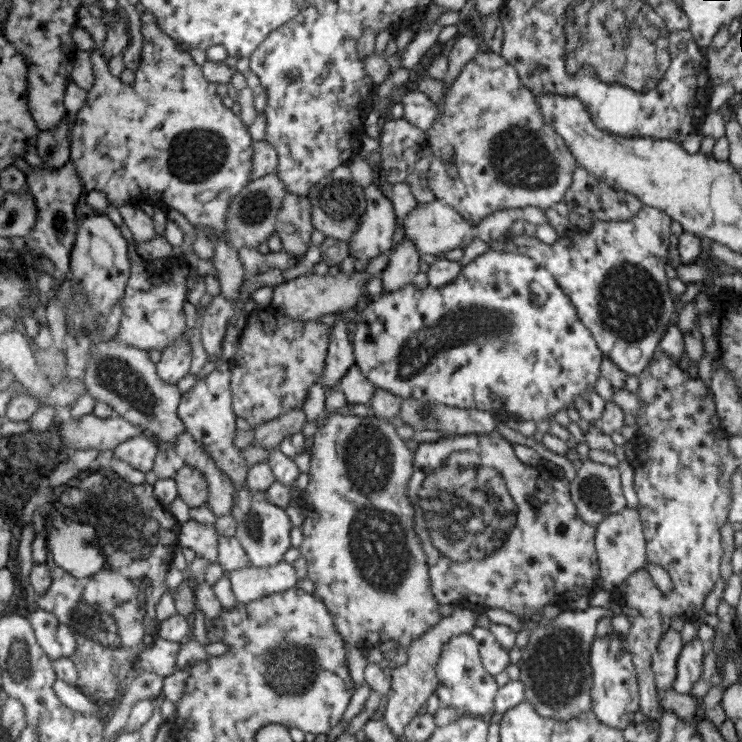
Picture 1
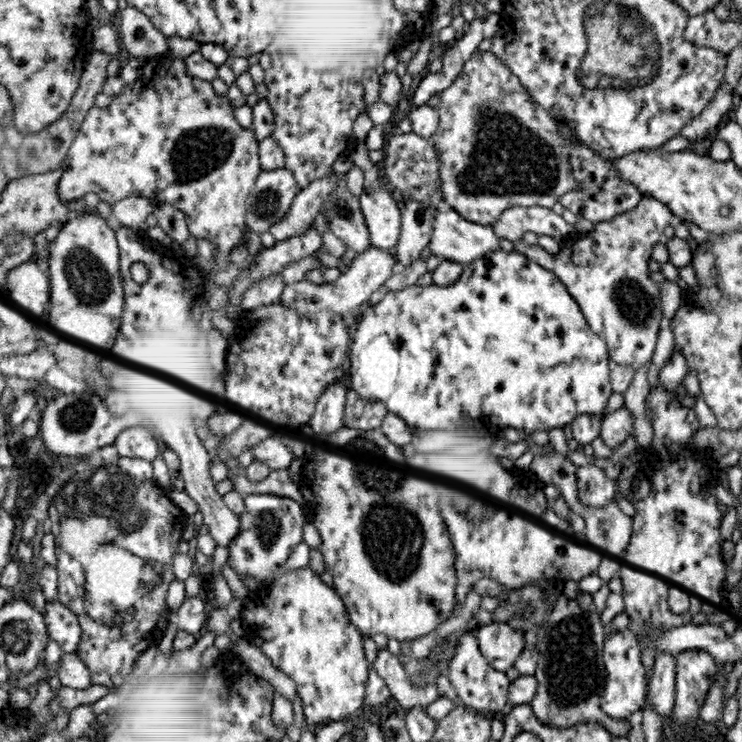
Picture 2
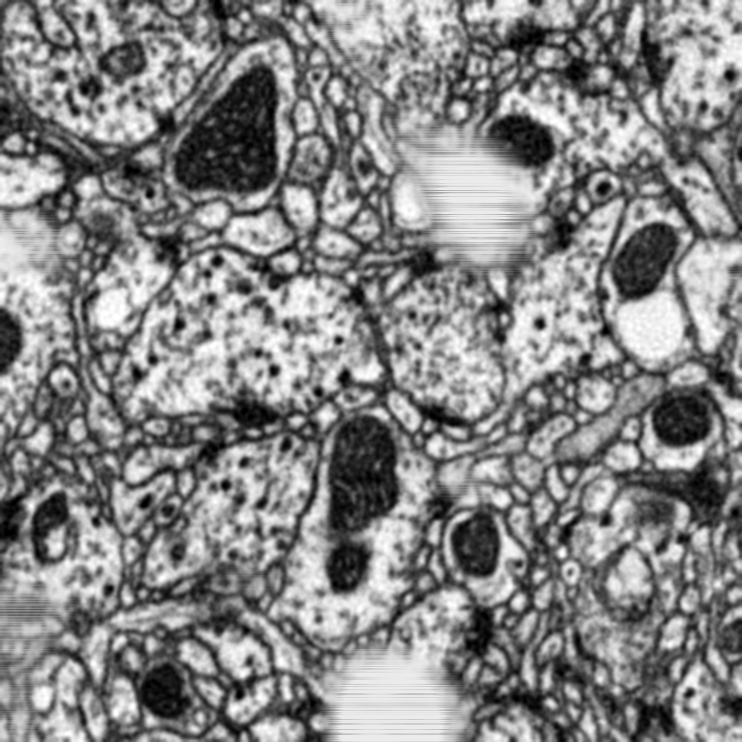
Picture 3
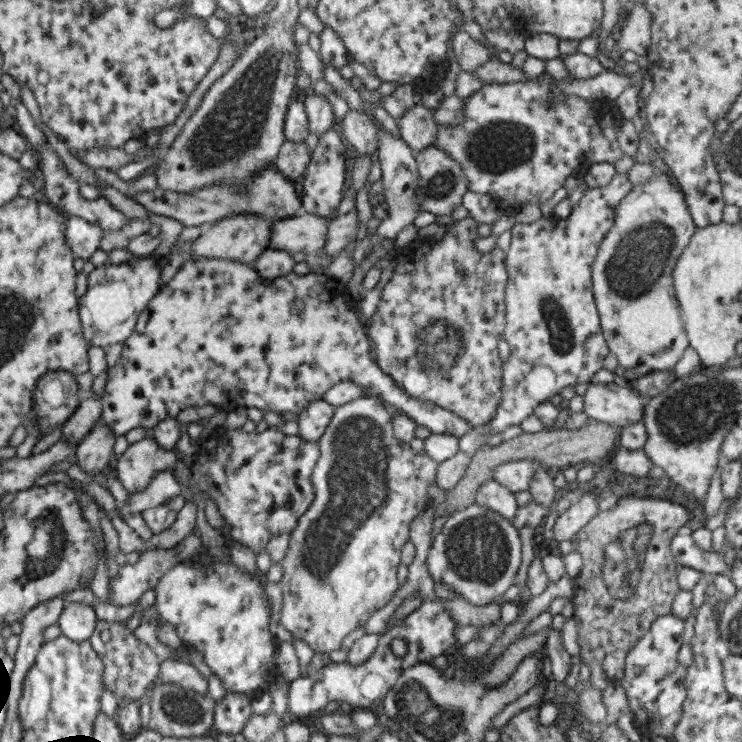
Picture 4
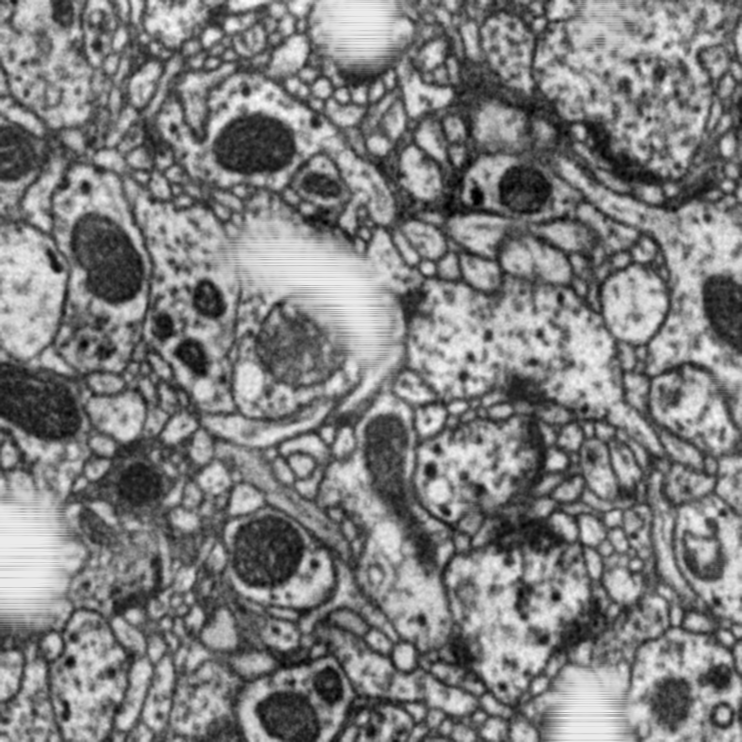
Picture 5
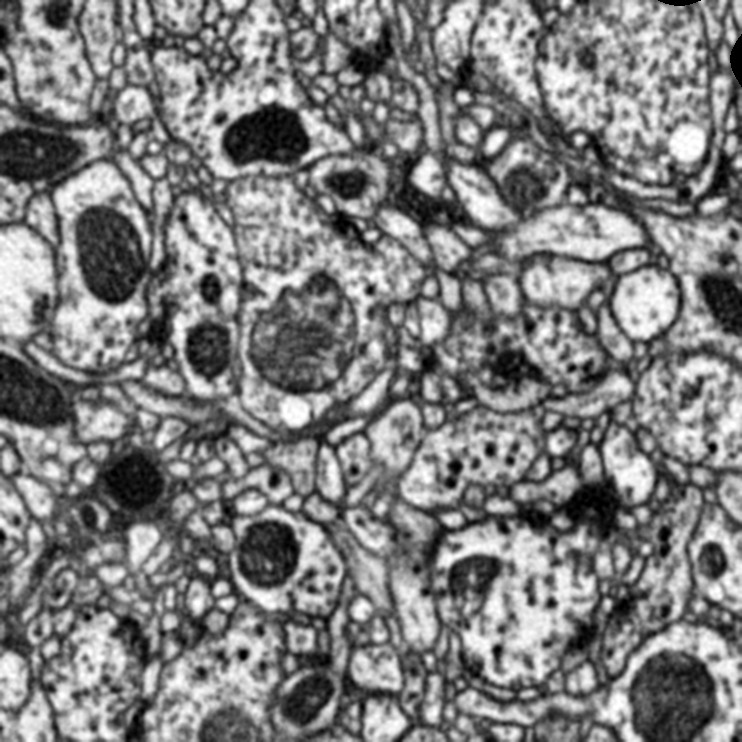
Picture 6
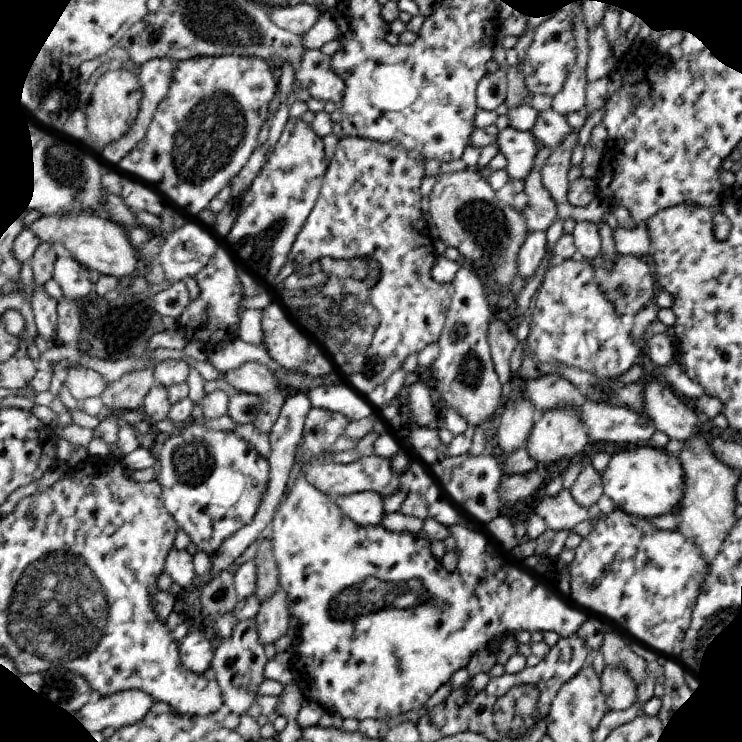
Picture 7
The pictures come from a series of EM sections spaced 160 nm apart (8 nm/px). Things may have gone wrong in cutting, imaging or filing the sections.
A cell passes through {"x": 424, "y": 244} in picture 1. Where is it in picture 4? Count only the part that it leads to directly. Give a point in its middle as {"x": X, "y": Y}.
{"x": 241, "y": 238}

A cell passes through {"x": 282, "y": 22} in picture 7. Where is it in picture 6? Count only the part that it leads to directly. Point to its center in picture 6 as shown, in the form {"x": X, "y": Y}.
{"x": 135, "y": 103}

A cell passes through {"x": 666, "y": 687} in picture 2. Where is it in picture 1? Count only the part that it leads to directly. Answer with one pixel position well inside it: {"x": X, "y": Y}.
{"x": 663, "y": 662}

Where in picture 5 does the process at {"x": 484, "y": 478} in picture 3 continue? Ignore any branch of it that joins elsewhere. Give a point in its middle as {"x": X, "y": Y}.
{"x": 215, "y": 479}

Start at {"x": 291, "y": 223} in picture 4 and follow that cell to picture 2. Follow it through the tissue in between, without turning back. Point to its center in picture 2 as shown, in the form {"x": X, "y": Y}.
{"x": 370, "y": 271}

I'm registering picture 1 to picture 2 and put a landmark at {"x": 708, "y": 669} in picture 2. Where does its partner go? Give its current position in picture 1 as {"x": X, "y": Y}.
{"x": 704, "y": 676}

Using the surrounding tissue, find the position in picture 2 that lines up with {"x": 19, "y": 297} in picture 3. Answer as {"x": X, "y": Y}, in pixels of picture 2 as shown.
{"x": 720, "y": 301}

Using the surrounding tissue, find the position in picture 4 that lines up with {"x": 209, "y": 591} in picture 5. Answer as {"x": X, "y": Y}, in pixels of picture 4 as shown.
{"x": 532, "y": 591}

